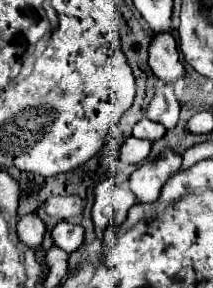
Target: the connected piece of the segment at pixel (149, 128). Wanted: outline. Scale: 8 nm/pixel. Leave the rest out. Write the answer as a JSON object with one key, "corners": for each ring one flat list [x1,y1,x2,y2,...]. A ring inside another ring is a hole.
{"corners":[[143,119,143,121,139,121,139,123,133,127,133,135,135,135,137,139,157,141,157,139,161,139,161,137,165,135,165,129,163,129,163,125,159,125,159,123,151,123,149,119]]}

